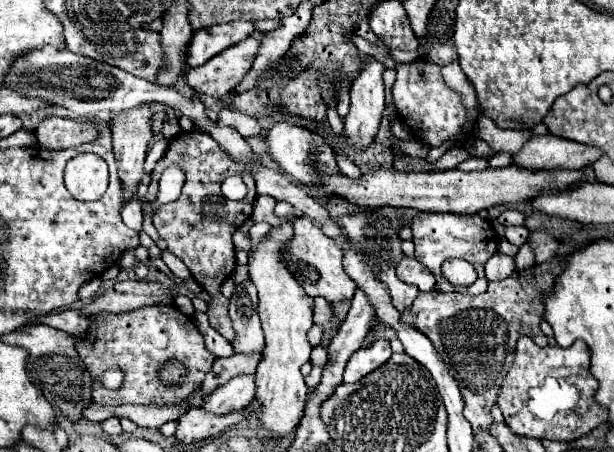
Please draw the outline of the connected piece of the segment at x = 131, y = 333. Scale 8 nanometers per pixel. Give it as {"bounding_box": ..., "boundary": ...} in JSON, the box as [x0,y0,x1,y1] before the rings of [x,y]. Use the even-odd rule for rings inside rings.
{"bounding_box":[76,305,214,405],"boundary":[[[154,305],[154,307],[134,309],[132,313],[120,313],[120,315],[98,315],[92,321],[94,323],[90,325],[90,329],[84,335],[76,337],[76,351],[84,361],[84,365],[88,367],[92,379],[96,381],[102,375],[102,371],[110,367],[118,367],[124,373],[124,383],[116,391],[108,391],[108,389],[102,389],[100,385],[94,385],[92,399],[98,405],[178,403],[180,399],[186,399],[202,383],[204,375],[212,369],[214,355],[206,351],[204,339],[194,319],[182,315],[172,305]],[[170,359],[182,361],[184,367],[188,369],[188,375],[184,377],[184,386],[178,389],[158,379],[160,365]]]}

